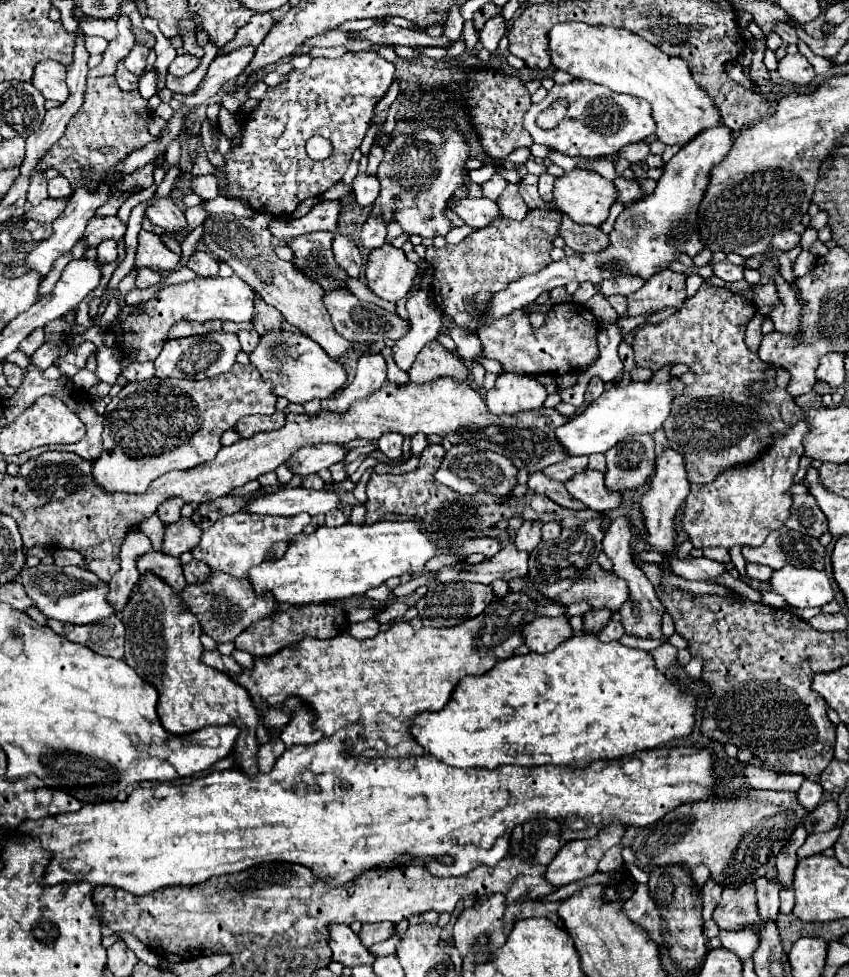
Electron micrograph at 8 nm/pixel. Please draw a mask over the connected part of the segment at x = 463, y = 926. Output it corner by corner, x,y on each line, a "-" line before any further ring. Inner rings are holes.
487,894
485,898
481,896
475,906
465,908
457,922
455,922
455,932
453,932
453,940
457,950
461,952
461,956
465,956
469,952
469,948
473,946
475,938
481,932
488,933
488,945
491,949
500,948
501,944
505,944
506,939
513,929
512,923
506,923
503,920
505,914
505,896
503,894

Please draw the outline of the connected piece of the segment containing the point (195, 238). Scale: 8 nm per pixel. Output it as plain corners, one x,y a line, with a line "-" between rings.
203,224
197,227
197,230
193,230
189,236
187,236
187,240
181,243
181,260
180,263
182,266
186,266
187,260
189,260
190,256
194,253
196,244
201,240
203,234

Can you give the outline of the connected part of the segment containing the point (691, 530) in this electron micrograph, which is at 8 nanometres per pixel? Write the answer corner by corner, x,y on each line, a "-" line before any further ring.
797,422
783,438
773,440
763,458
747,466
737,466
735,470
725,470
711,484
691,484
685,500
683,530
689,534
693,546
759,546
769,530
783,526
791,510
791,496
785,492
799,470
799,458
803,454
801,440
805,434
805,422

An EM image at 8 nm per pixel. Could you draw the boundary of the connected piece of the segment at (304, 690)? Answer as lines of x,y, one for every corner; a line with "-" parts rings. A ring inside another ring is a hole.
509,592
501,600
491,602
487,610
463,624
451,628
421,628
413,630
409,622
395,622
387,632
379,632
375,638
357,640
351,634
339,634
335,638
317,640
317,638
303,638
297,644
291,644
271,658
255,658
253,668
249,670
253,678
253,700
265,700
267,710
263,712
265,728
283,730
289,722
289,714
283,710
283,702
291,696
299,698
307,706
317,712
315,726
325,734
331,736
339,728
349,724
361,724
361,742
353,744
353,756
423,756
425,750
413,742
409,734
409,726
413,718
421,712
437,712
441,710
449,698
453,688
463,676
477,676
489,672
499,660
511,658
515,648
523,644
521,630
535,618
535,606
527,594
523,592

